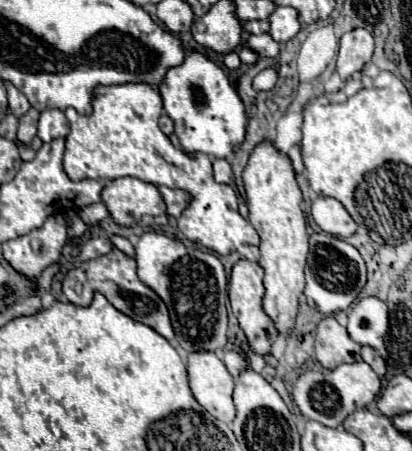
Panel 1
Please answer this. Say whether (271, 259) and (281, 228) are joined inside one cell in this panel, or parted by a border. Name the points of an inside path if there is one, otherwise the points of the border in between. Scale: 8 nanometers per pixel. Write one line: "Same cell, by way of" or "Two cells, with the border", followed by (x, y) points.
Same cell, by way of (274, 254)

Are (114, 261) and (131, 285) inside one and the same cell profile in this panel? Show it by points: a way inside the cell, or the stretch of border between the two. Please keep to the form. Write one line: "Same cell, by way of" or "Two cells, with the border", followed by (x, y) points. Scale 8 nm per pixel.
Same cell, by way of (127, 286)

